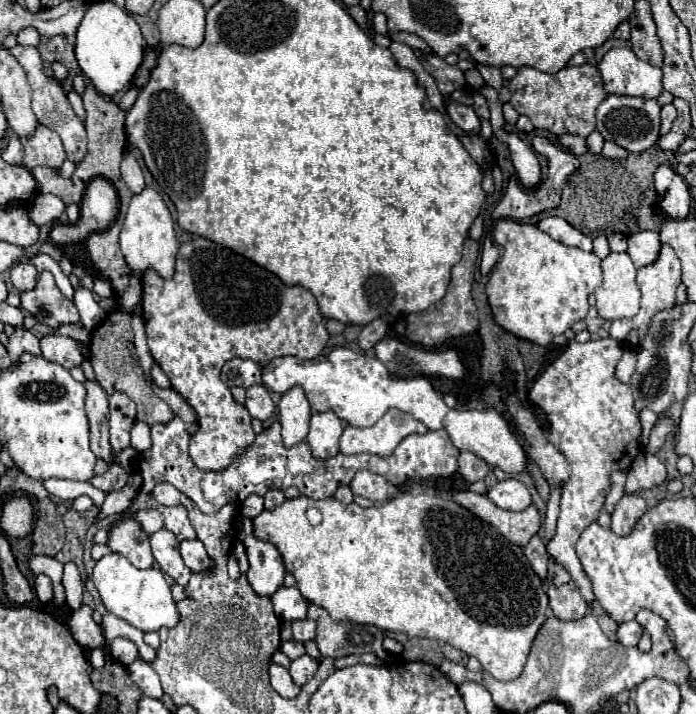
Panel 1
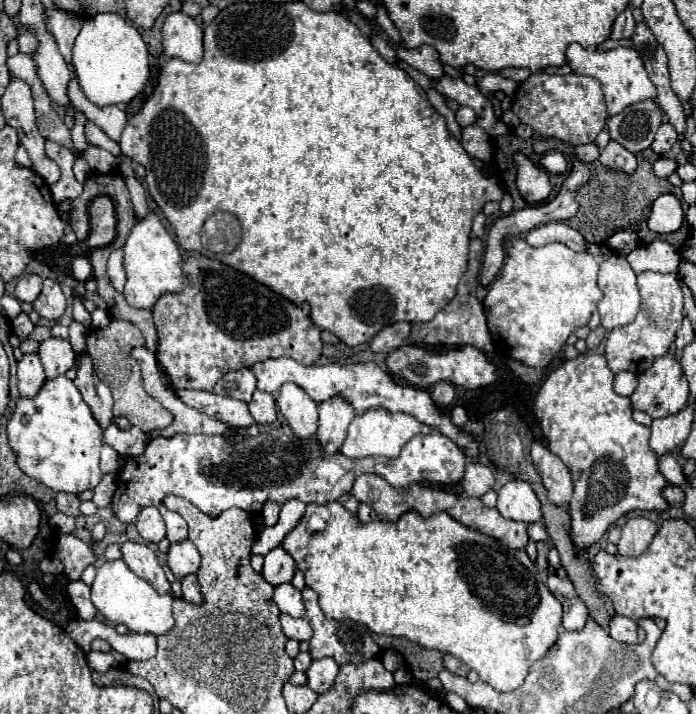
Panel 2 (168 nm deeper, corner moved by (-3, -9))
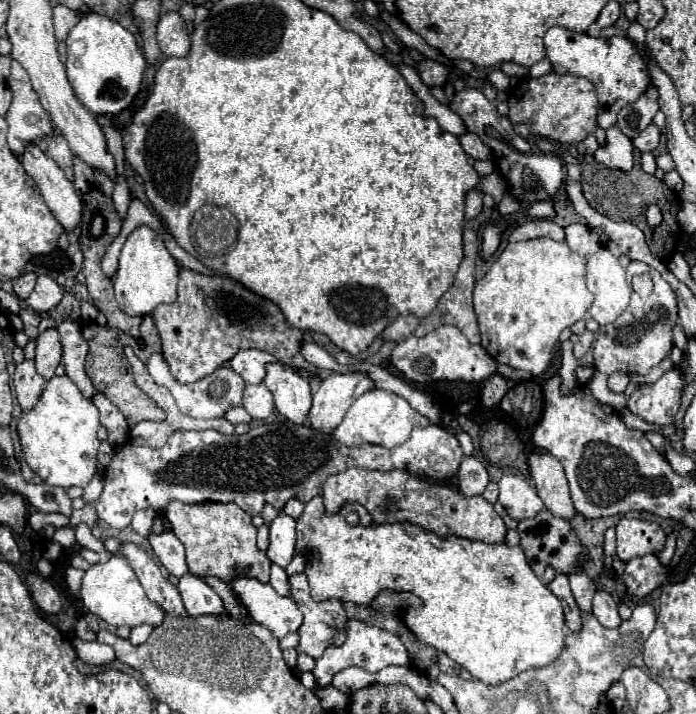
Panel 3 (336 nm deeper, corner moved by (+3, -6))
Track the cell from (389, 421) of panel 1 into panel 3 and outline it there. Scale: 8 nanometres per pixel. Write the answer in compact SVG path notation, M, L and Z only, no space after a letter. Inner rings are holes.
M374 390L374 392L362 394L348 408L342 424L334 430L334 438L348 448L358 448L362 444L394 448L394 446L400 446L402 442L406 442L406 438L410 438L410 432L414 426L428 426L428 424L430 422L422 414L412 410L410 404L402 396L388 392L388 390Z

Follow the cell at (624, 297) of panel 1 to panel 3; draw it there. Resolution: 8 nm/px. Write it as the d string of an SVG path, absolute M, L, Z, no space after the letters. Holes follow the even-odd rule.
M602 248L596 254L588 256L586 268L588 268L588 290L594 294L594 302L592 302L592 308L590 308L590 316L600 326L606 326L606 324L614 322L628 306L632 306L632 300L642 300L642 298L650 296L652 290L654 290L652 278L648 274L630 278L628 272L618 262L618 258L614 254L610 254L610 250L606 250L606 248Z

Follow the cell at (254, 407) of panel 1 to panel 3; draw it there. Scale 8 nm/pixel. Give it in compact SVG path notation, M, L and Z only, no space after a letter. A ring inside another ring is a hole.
M248 384L244 388L244 398L242 398L242 406L246 408L246 412L254 418L254 420L264 420L268 418L268 414L274 410L274 398L272 392L264 386L264 384Z

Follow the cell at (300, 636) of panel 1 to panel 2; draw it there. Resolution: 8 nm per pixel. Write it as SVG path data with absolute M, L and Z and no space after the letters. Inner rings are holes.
M280 613L280 623L282 623L282 631L288 639L296 639L296 641L308 641L312 637L312 627L308 625L306 619L294 619L286 613Z

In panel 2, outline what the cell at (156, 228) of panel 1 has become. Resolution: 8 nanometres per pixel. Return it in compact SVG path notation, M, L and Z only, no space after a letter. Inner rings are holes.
M148 213L142 221L138 221L124 245L124 267L126 267L126 285L124 297L128 305L138 309L152 309L160 295L164 293L180 293L182 289L182 257L176 241L160 223L154 213Z

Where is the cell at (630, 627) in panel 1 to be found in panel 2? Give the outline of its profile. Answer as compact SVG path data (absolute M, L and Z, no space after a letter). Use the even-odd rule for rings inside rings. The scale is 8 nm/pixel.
M614 615L612 621L610 621L610 627L608 627L608 633L616 639L616 641L622 641L622 643L636 643L636 621L628 619L628 617L620 617L620 615Z

